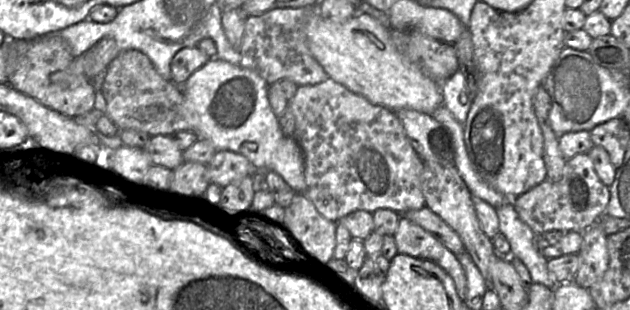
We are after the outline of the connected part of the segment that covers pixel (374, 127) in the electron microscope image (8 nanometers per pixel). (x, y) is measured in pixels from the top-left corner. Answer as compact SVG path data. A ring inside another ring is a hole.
M330 77L315 85L298 86L295 95L288 101L288 107L295 118L293 137L297 141L304 157L306 189L304 193L297 194L305 194L324 218L332 222L338 222L340 218L354 211L373 213L378 209L390 209L399 214L404 214L410 210L419 210L425 206L425 198L420 184L420 176L423 172L424 163L408 140L404 127L396 116L395 111L371 103L366 98L355 94Z

